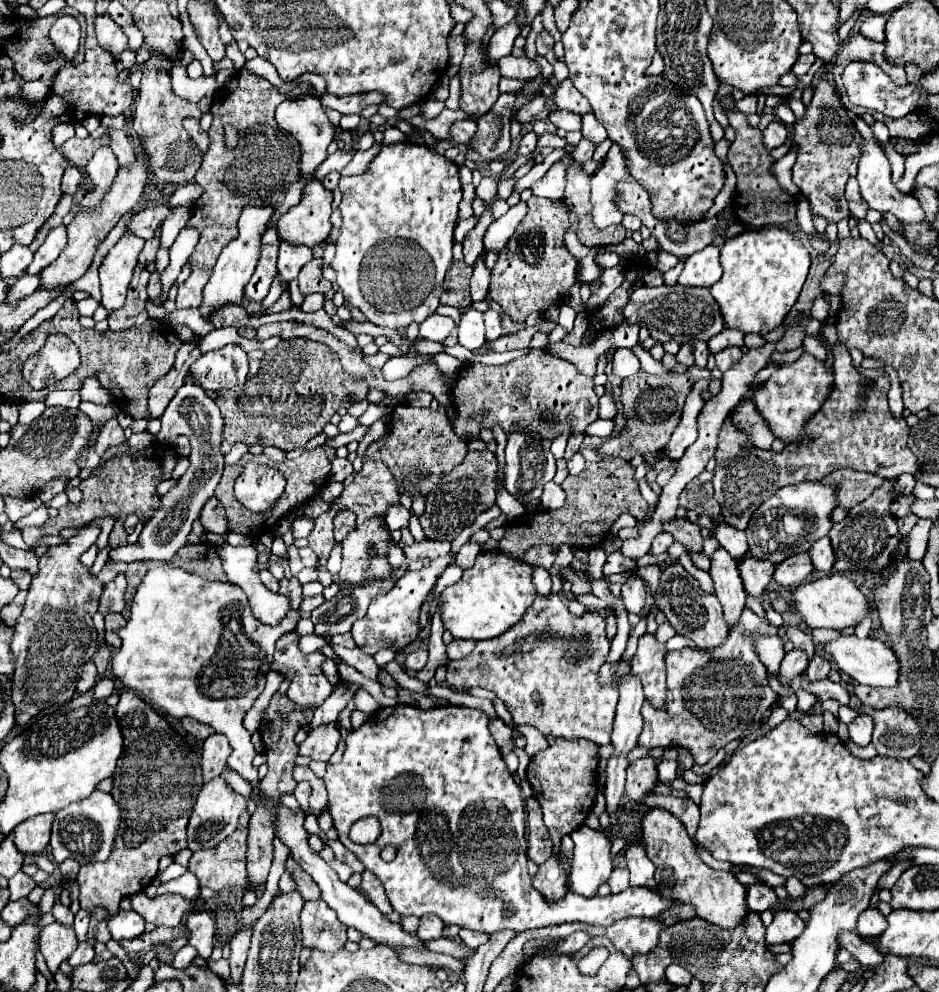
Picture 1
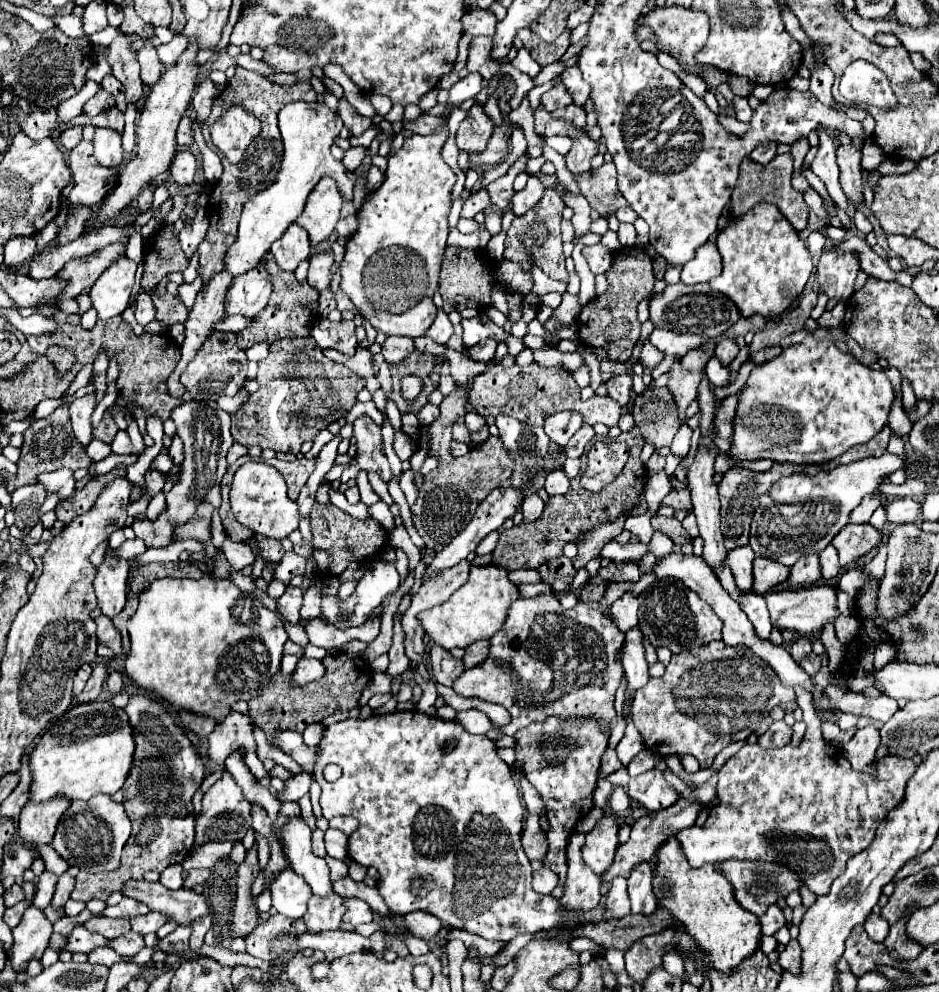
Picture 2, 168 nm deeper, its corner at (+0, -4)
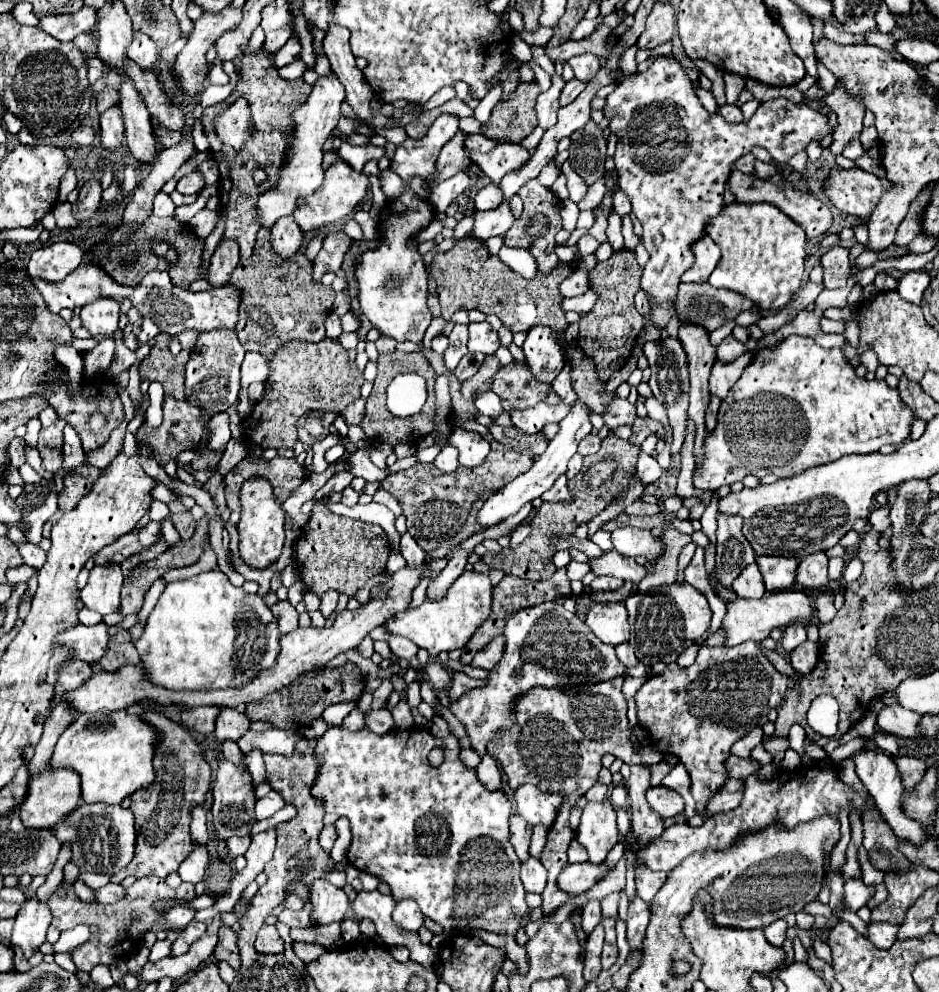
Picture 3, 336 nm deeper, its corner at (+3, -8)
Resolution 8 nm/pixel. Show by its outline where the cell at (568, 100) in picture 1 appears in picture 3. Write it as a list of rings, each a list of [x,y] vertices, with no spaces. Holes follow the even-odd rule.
[[[583,53],[583,55],[571,57],[567,63],[573,67],[575,77],[581,79],[581,81],[585,81],[585,83],[589,83],[589,79],[591,79],[591,77],[599,71],[599,67],[601,67],[599,57],[593,55],[593,53]]]

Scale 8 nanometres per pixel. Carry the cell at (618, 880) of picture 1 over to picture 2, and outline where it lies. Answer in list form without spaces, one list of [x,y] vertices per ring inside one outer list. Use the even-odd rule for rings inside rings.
[[[616,877],[610,883],[610,891],[606,895],[606,907],[608,907],[608,919],[622,919],[630,913],[630,899],[626,893],[626,879]]]

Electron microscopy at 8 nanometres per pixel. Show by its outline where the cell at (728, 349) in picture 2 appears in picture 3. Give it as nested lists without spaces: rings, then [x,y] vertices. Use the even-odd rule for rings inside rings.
[[[729,335],[729,337],[725,337],[723,341],[721,341],[721,345],[717,347],[717,359],[719,361],[733,361],[733,359],[737,359],[739,355],[743,355],[745,353],[745,345],[741,343],[741,341],[737,341],[733,335]]]

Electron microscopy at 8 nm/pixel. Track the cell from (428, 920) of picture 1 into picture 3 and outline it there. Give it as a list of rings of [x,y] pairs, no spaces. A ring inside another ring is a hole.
[[[403,899],[393,909],[393,921],[407,931],[417,931],[423,925],[423,913],[413,899]]]

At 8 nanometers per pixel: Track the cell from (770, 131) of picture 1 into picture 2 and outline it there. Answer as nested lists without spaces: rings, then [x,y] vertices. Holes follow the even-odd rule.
[[[768,143],[768,147],[756,147],[756,151],[752,151],[750,159],[756,163],[768,163],[776,157],[776,143]]]

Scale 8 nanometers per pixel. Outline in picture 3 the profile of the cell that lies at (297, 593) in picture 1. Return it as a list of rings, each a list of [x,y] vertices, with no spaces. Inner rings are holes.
[[[279,601],[277,605],[271,607],[271,611],[273,611],[275,619],[277,619],[277,625],[279,625],[281,633],[289,633],[289,631],[297,629],[299,615],[297,615],[295,607],[289,605],[289,601]]]

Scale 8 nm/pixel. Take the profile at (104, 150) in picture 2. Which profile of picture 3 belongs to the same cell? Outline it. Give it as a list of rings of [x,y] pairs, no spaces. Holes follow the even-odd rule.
[[[113,107],[101,113],[101,135],[99,137],[101,137],[101,145],[109,151],[115,151],[121,145],[125,135],[123,135],[123,119],[121,119],[119,107]]]

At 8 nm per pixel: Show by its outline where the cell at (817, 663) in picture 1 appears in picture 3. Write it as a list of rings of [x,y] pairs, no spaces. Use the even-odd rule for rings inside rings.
[[[805,641],[801,643],[801,647],[797,647],[797,651],[791,651],[791,665],[797,673],[803,675],[815,667],[817,659],[819,659],[819,645],[811,641]]]

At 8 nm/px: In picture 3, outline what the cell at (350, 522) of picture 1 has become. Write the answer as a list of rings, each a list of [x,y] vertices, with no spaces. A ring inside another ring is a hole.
[[[317,501],[295,545],[295,563],[307,591],[315,593],[317,597],[321,597],[329,589],[353,597],[355,591],[363,587],[373,575],[385,573],[389,553],[391,545],[379,525],[333,515],[325,507],[325,501]]]

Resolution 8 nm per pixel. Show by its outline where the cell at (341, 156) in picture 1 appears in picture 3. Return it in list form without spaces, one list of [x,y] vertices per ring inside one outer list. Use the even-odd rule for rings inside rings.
[[[341,143],[339,157],[345,159],[355,171],[363,171],[363,165],[369,159],[381,159],[385,155],[385,147],[375,147],[375,145],[363,145],[363,147],[353,147],[349,143]]]

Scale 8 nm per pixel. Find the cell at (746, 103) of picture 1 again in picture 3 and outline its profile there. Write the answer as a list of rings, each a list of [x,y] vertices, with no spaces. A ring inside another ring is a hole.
[[[723,105],[723,107],[717,109],[717,113],[719,113],[725,121],[729,121],[729,123],[739,123],[739,121],[743,119],[741,109],[739,109],[737,105]]]

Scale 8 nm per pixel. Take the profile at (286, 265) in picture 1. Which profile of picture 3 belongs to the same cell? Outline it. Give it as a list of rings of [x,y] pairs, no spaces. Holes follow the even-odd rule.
[[[291,215],[273,225],[271,243],[273,243],[273,251],[277,255],[281,255],[283,259],[291,257],[293,253],[297,253],[301,249],[303,233],[301,233],[301,229],[297,227],[297,223],[293,221]]]

